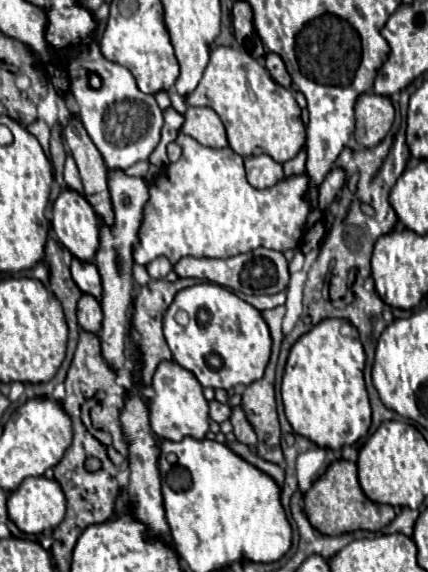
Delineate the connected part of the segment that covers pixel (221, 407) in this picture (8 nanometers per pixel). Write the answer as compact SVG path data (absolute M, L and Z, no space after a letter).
M213 400L213 402L209 402L209 416L211 416L211 420L215 420L215 422L221 424L221 422L225 422L225 420L231 418L231 406Z

